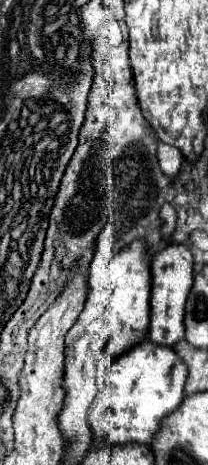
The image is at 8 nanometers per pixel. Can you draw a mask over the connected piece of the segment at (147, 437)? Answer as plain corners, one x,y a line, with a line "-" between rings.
148,339
114,359
106,383
100,387
88,413
94,447
104,449
128,443
152,445
162,427
162,419
174,413
184,401
186,375
188,371
172,347
152,347

